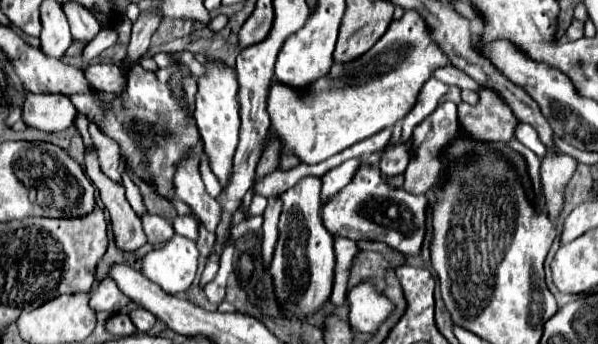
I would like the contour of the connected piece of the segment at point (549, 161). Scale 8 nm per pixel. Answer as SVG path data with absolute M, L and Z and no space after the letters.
M547 152L547 156L543 158L541 184L543 184L545 198L547 198L547 212L551 220L555 220L561 214L565 184L573 176L575 168L577 168L577 162L567 154Z

